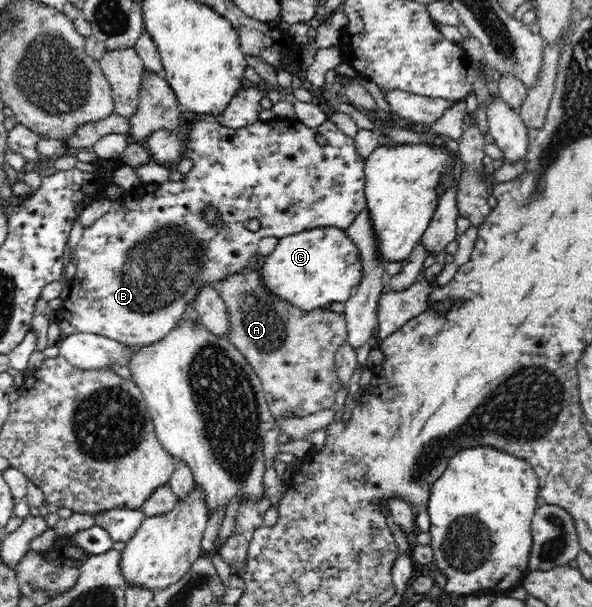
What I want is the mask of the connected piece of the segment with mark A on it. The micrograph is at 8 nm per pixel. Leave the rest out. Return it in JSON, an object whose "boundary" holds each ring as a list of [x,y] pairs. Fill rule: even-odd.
{"boundary":[[[248,267],[220,282],[217,289],[229,314],[231,341],[260,377],[273,417],[305,417],[317,411],[333,408],[341,385],[336,372],[335,357],[337,349],[348,343],[344,314],[323,308],[313,309],[312,312],[298,309],[297,306],[269,294],[269,290],[263,286],[260,271]]]}

